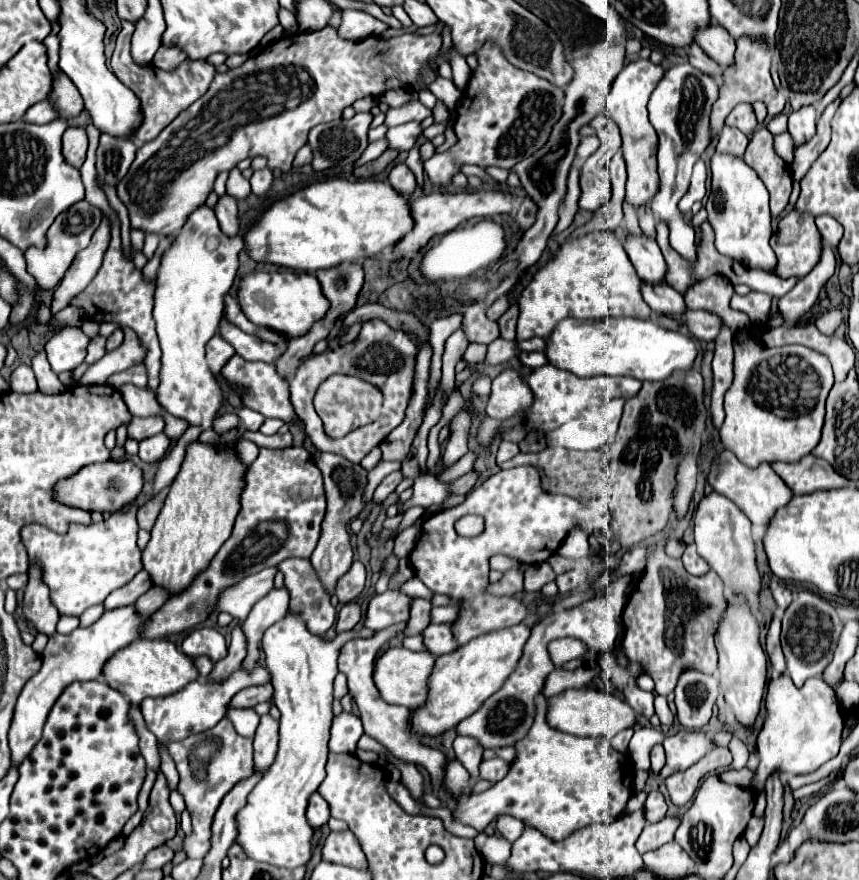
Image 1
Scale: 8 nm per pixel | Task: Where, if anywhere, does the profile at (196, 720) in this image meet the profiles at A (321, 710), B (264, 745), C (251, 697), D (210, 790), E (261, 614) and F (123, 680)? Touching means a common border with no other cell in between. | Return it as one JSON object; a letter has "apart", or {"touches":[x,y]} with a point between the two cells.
{"A":{"touches":[270,673]},"B":"apart","C":{"touches":[245,687]},"D":{"touches":[195,733]},"E":{"touches":[247,671]},"F":{"touches":[170,694]}}

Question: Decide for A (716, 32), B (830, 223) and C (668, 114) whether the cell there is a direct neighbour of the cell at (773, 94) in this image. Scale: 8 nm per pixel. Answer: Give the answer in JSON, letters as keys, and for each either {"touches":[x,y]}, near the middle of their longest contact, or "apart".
{"A":{"touches":[734,56]},"B":"apart","C":{"touches":[711,111]}}

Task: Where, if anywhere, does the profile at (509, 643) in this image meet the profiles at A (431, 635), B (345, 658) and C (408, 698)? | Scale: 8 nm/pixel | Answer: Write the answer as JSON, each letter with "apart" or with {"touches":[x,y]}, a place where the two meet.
{"A":{"touches":[448,652]},"B":{"touches":[413,726]},"C":{"touches":[428,686]}}

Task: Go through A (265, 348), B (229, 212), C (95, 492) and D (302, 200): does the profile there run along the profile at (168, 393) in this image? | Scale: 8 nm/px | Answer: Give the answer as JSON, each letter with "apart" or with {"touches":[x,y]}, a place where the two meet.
{"A":{"touches":[219,324]},"B":{"touches":[220,227]},"C":"apart","D":{"touches":[243,241]}}

